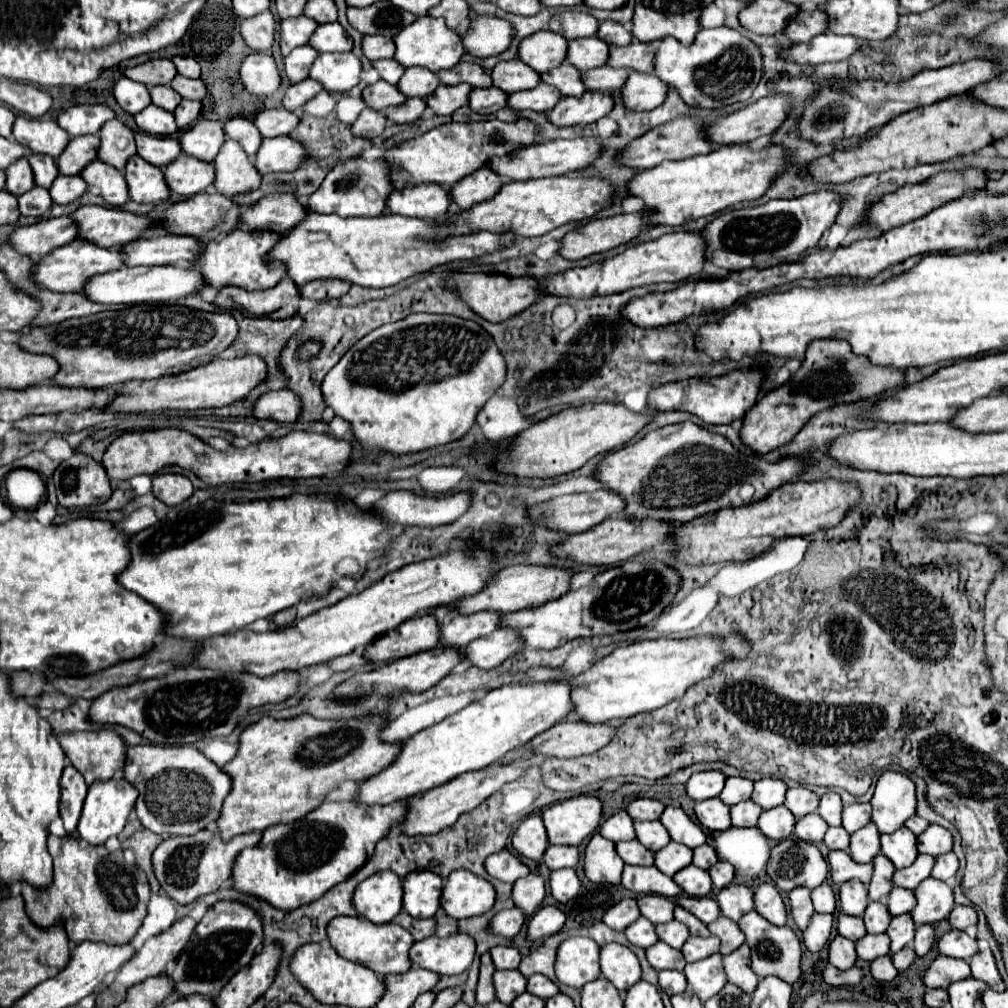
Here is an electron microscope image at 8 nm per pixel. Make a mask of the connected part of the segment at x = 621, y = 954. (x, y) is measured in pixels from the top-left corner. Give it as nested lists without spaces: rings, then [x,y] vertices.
[[[608,944],[600,950],[602,976],[616,986],[618,992],[626,992],[640,980],[638,958],[622,944]]]

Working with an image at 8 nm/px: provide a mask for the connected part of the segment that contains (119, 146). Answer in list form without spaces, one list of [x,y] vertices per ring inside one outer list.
[[[120,120],[106,122],[100,130],[98,160],[122,172],[128,158],[136,154],[136,144],[132,142],[132,138],[134,138],[134,132],[128,126],[124,126]]]

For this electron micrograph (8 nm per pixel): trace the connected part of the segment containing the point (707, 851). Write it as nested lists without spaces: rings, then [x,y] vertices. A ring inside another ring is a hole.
[[[704,844],[704,846],[698,846],[694,850],[694,858],[692,858],[692,864],[694,866],[698,866],[702,870],[708,870],[714,862],[718,862],[718,858],[716,858],[716,852],[714,852],[712,846]]]

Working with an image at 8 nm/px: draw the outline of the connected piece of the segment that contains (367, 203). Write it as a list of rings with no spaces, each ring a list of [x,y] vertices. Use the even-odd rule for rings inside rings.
[[[352,158],[338,164],[334,170],[328,172],[320,188],[308,198],[306,210],[312,214],[338,214],[342,218],[352,216],[380,216],[384,212],[384,198],[394,190],[392,182],[388,182],[388,166],[384,160],[366,162],[362,158]]]

